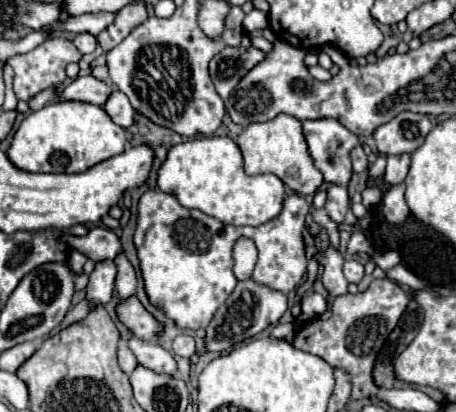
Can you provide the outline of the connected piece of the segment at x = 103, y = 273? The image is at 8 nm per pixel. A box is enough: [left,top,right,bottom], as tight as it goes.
[87,261,117,305]

